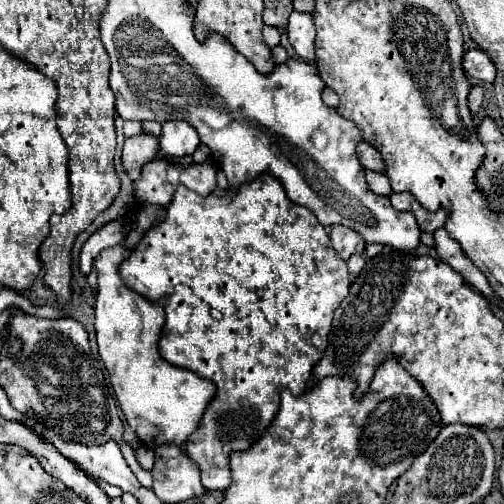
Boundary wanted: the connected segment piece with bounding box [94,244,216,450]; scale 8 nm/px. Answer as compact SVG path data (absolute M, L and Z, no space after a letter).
M118 244L100 252L94 262L98 272L94 326L100 358L110 374L110 382L126 422L142 440L142 444L146 444L150 450L168 444L184 448L188 436L198 428L202 412L214 398L216 386L210 380L196 376L194 372L162 360L158 354L158 341L165 322L165 312L120 280L118 266L128 258L128 254L130 252Z

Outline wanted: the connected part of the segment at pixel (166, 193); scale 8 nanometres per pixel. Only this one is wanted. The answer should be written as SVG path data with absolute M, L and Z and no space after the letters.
M154 158L152 162L144 164L140 180L134 182L134 196L138 204L154 204L166 206L174 196L176 184L166 180L164 174L164 158Z

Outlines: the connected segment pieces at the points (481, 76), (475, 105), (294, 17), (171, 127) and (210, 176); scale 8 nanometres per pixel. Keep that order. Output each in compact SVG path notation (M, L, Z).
M480 48L468 50L464 54L462 66L464 66L464 72L470 74L472 78L476 78L476 80L482 80L482 82L488 82L488 84L496 82L496 64Z
M472 86L470 94L468 94L468 108L472 114L476 114L482 106L482 98L484 98L484 88L482 86Z
M292 12L286 34L288 34L292 48L296 50L296 54L300 58L316 63L316 56L314 56L314 20L310 14Z
M166 122L160 134L160 148L166 156L178 158L186 154L194 154L200 138L196 130L188 122Z
M192 162L190 166L182 170L180 182L186 188L206 196L216 188L216 164L214 162L202 162L202 164Z

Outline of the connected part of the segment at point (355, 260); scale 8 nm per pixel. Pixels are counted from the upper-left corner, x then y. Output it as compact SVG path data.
M352 254L348 260L348 272L350 272L350 280L356 280L356 276L360 274L360 270L364 268L364 258L360 254Z

